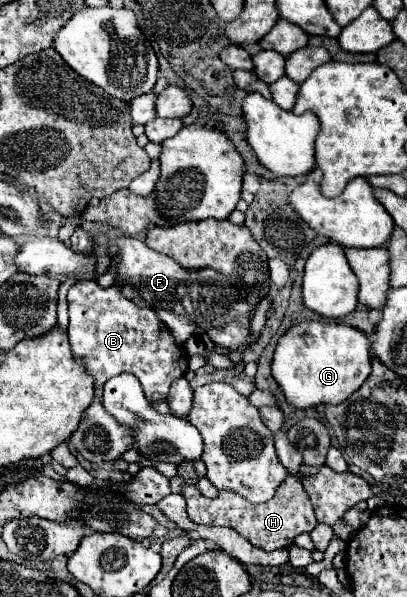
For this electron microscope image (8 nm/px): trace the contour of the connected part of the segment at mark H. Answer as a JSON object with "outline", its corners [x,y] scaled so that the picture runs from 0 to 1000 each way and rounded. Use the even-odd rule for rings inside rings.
{"outline":[[[450,772],[435,781],[435,789],[437,796],[457,806],[445,827],[457,834],[462,864],[477,878],[580,884],[580,891],[595,894],[629,918],[644,918],[658,925],[683,921],[683,918],[708,918],[708,915],[717,915],[717,905],[732,894],[747,894],[747,891],[762,894],[781,878],[781,871],[771,864],[767,841],[742,814],[742,807],[727,797],[708,797],[688,811],[688,817],[678,817],[678,831],[668,838],[644,841],[644,844],[619,844],[619,841],[600,838],[595,831],[585,831],[580,824],[541,824],[536,834],[496,831],[479,814],[486,799],[479,794],[472,772]],[[575,874],[580,874],[580,881],[570,881]]]}

